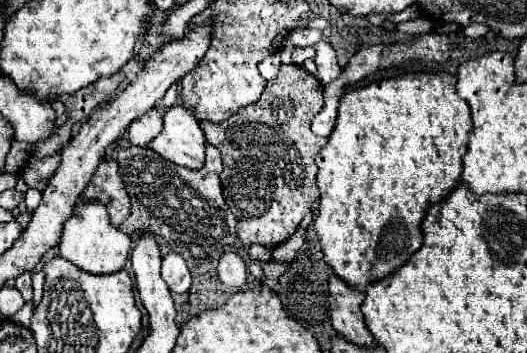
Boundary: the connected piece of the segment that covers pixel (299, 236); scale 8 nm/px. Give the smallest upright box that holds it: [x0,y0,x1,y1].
[273,228,307,262]

